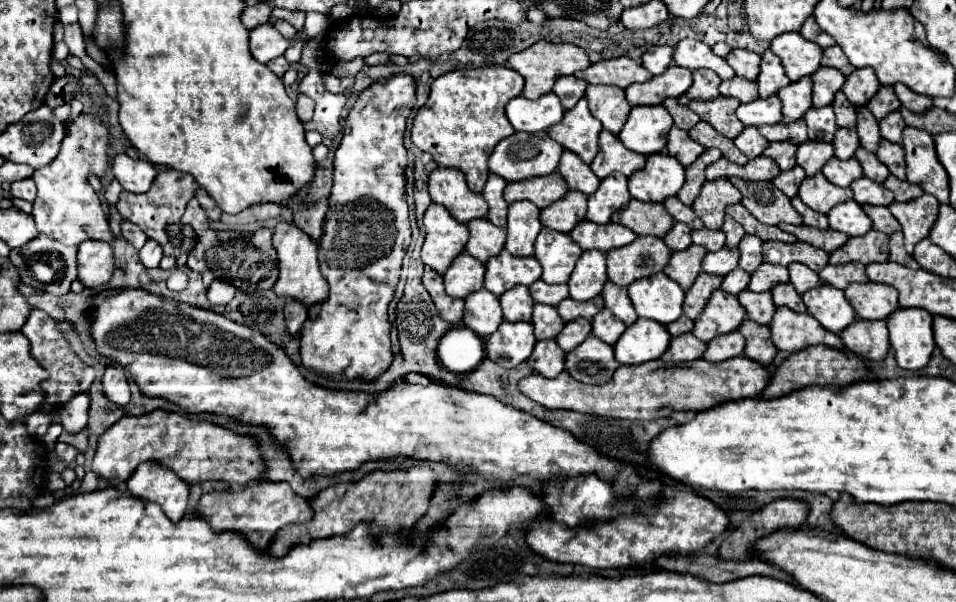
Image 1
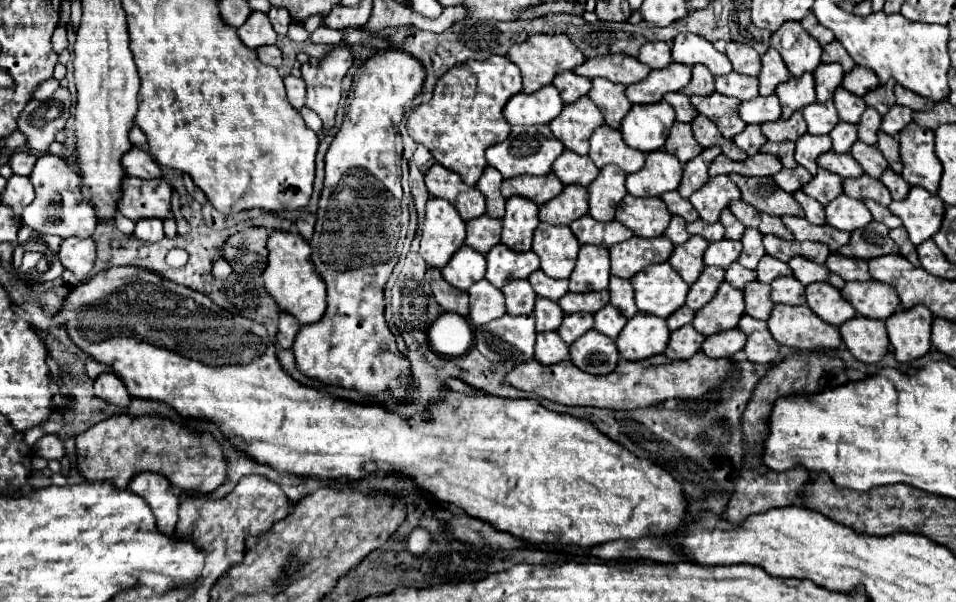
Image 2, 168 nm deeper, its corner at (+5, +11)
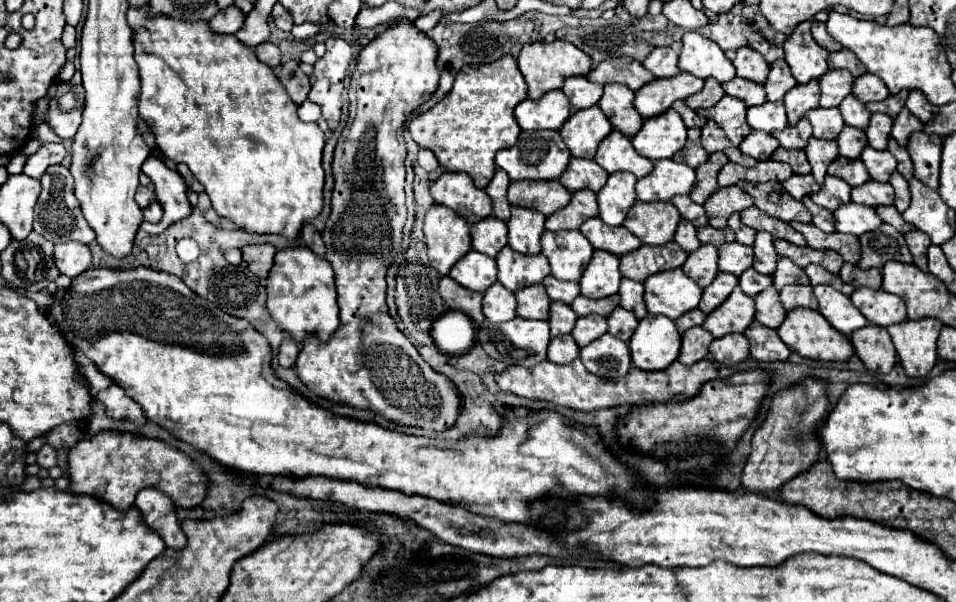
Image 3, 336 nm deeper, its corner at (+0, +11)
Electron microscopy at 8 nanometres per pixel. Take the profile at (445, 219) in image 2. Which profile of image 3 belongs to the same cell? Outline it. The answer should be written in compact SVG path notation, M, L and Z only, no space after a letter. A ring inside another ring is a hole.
M434 203L426 213L424 235L430 265L448 275L450 267L470 251L470 227L466 219L450 211L446 205Z

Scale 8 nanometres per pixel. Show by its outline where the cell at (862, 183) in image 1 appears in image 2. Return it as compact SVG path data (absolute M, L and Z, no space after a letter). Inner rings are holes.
M861 175L857 179L843 179L843 193L859 201L873 199L875 203L881 203L885 207L891 203L889 189L879 179L873 179L867 175Z

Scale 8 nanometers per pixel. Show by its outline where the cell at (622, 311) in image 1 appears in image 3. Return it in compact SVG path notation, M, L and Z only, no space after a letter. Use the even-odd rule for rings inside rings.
M622 279L620 283L620 305L628 311L632 311L638 319L642 319L648 311L644 305L644 287L638 281L630 281L630 279Z

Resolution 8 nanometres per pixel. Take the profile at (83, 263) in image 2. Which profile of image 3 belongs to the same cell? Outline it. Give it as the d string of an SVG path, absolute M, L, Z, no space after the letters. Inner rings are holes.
M66 241L66 243L54 245L54 261L56 261L56 267L60 269L60 273L78 277L80 273L84 273L92 267L92 253L90 253L88 245Z

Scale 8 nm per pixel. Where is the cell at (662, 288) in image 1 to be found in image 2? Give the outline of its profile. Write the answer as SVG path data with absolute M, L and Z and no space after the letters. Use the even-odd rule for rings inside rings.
M667 261L639 271L631 283L635 287L635 303L639 311L661 319L667 319L671 313L683 307L689 293L689 285Z

